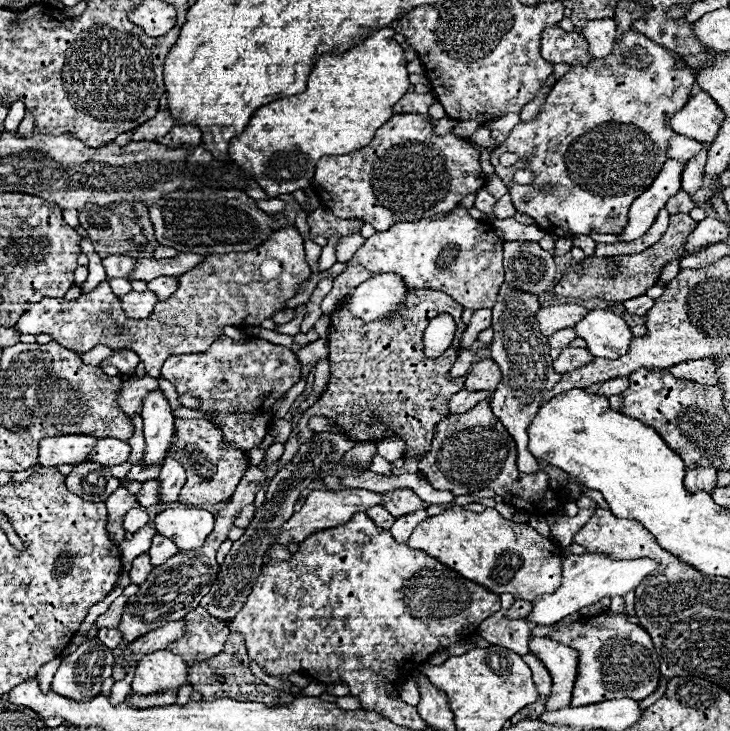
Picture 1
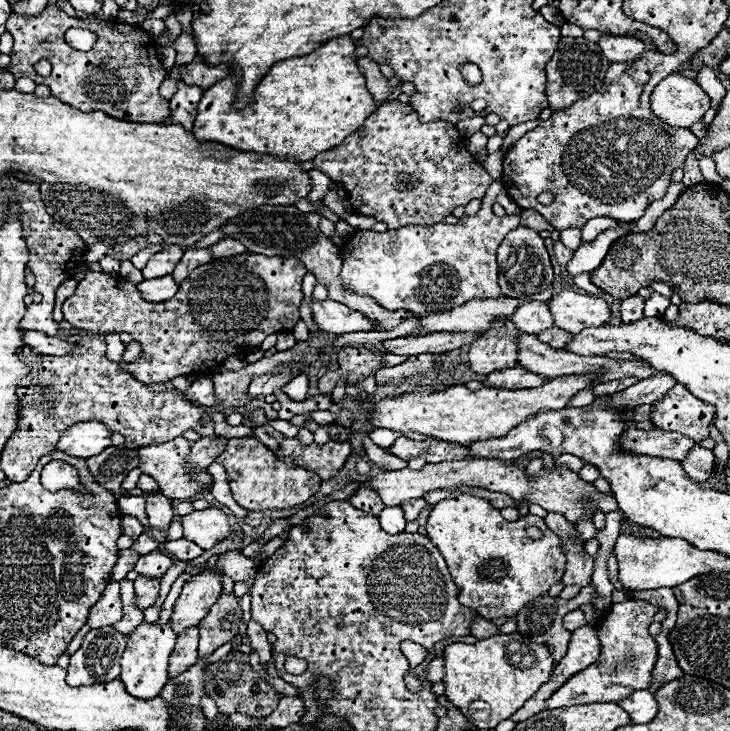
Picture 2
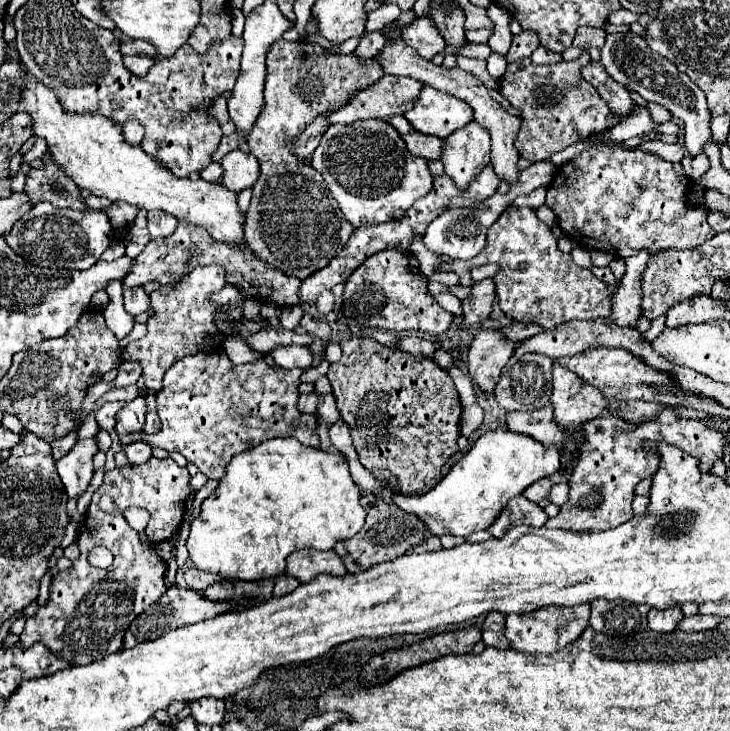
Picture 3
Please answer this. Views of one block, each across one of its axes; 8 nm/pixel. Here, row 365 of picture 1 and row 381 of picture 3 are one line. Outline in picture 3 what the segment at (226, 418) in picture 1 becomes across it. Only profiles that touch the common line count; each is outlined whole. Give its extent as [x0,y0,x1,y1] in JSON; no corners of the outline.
[120,350,320,480]

